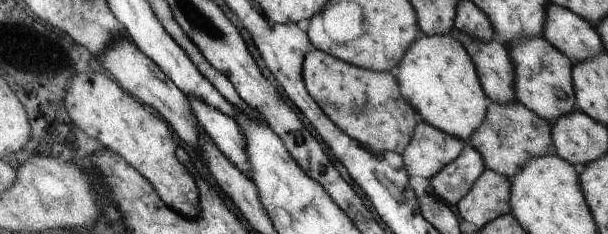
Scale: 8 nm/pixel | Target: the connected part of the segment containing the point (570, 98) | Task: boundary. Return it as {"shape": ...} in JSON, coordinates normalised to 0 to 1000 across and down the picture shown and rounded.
{"shape":[[[895,154],[855,162],[832,188],[849,278],[849,423],[872,474],[911,530],[916,509],[949,466],[947,376],[942,368],[944,261],[918,218]]]}

